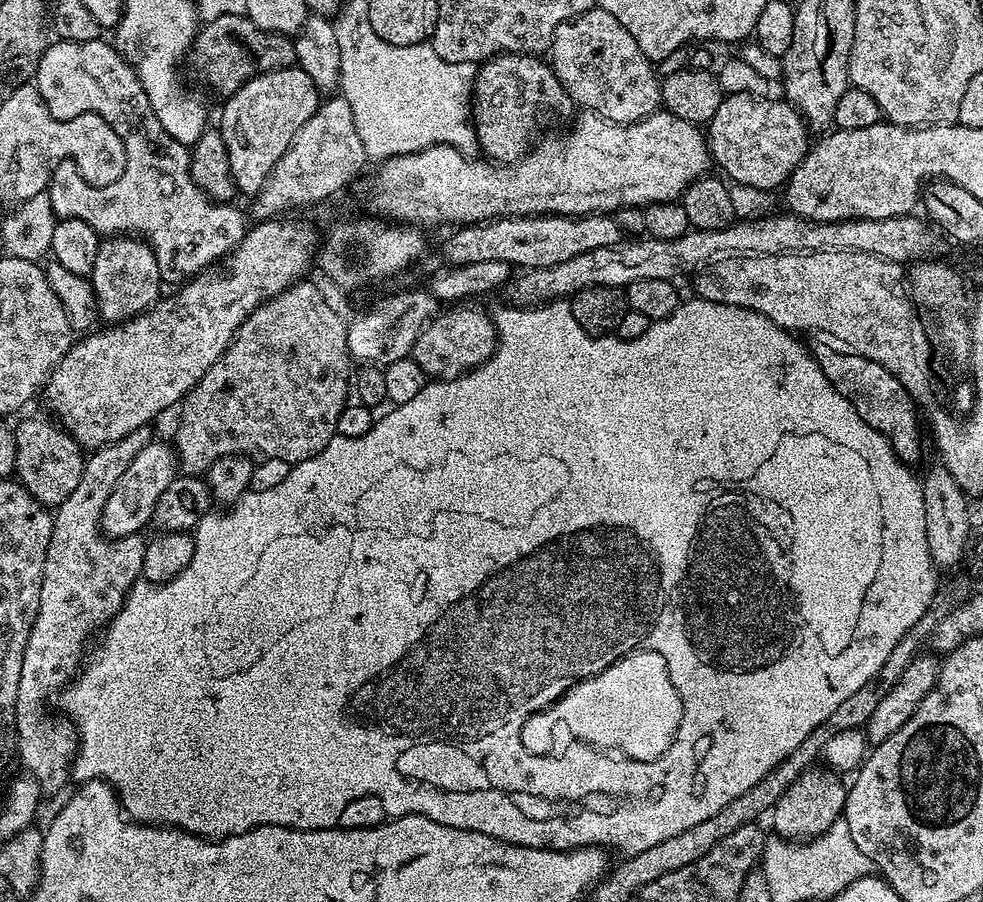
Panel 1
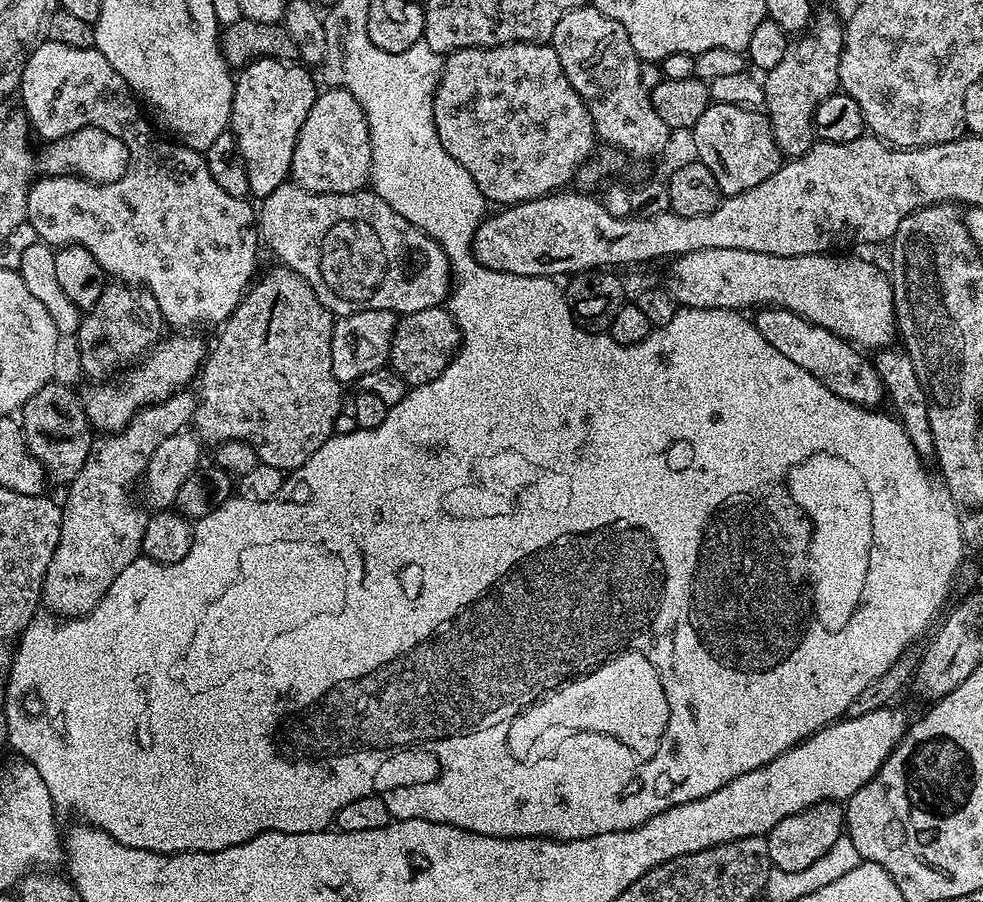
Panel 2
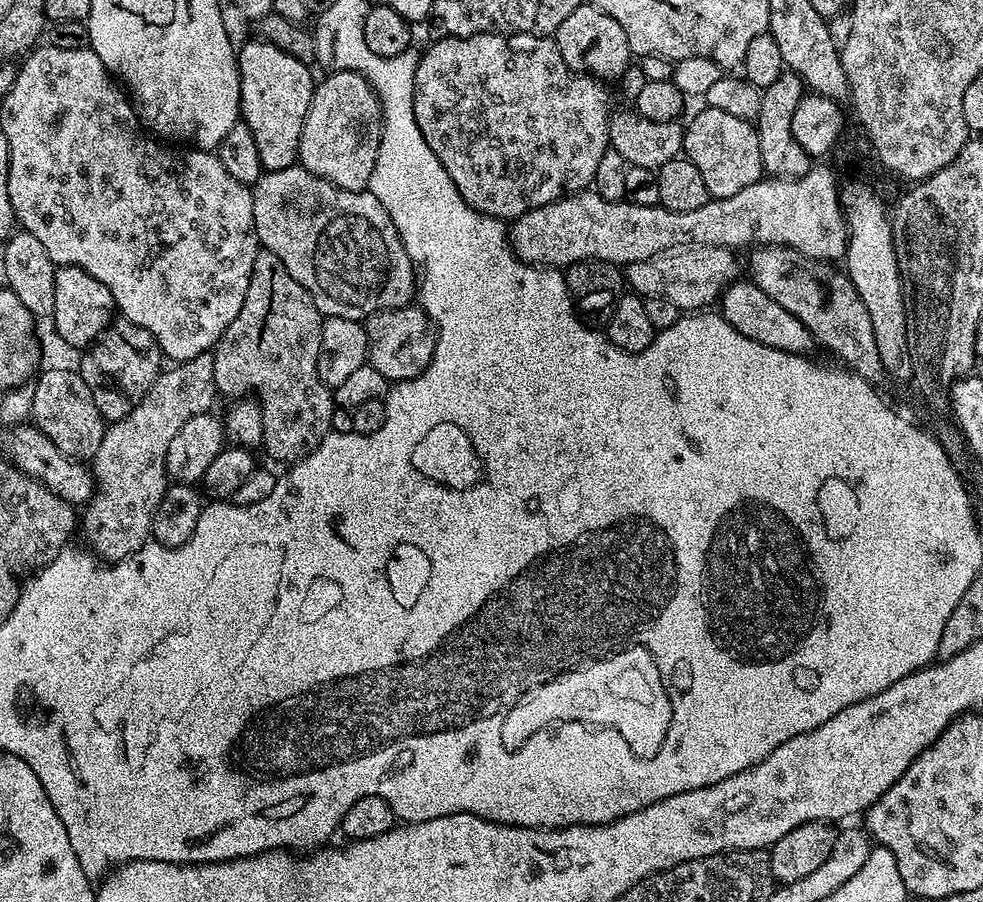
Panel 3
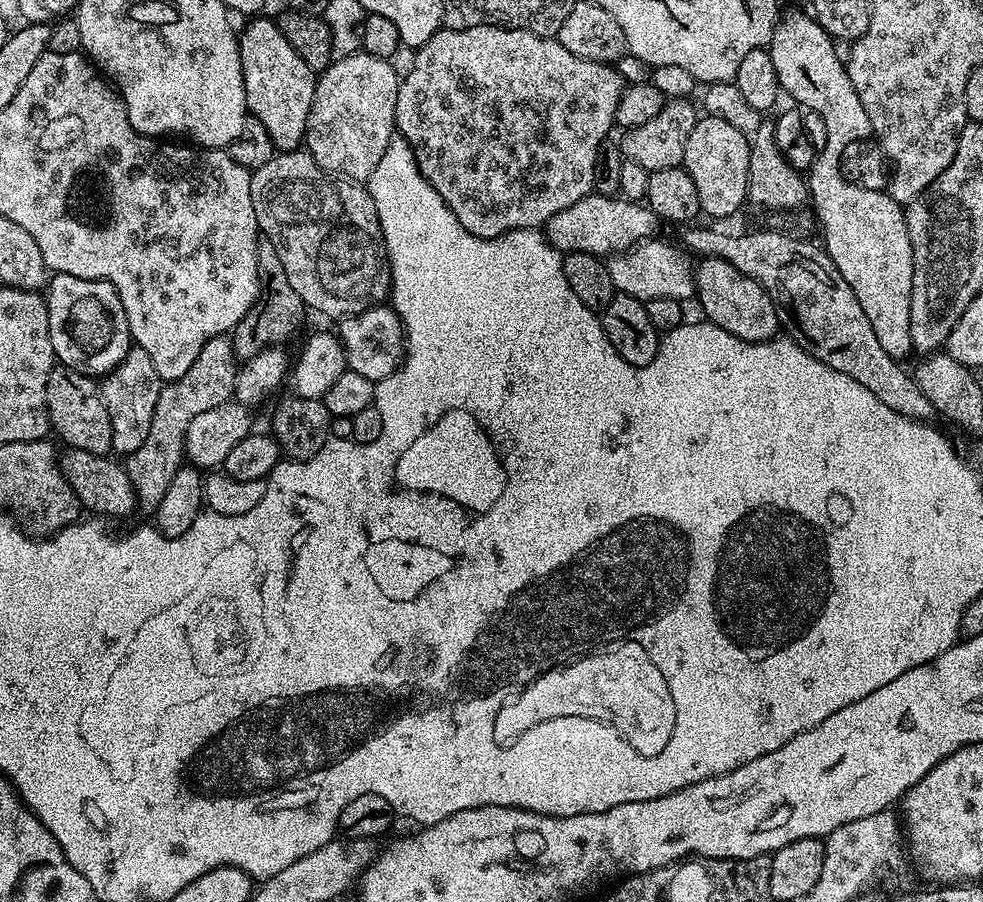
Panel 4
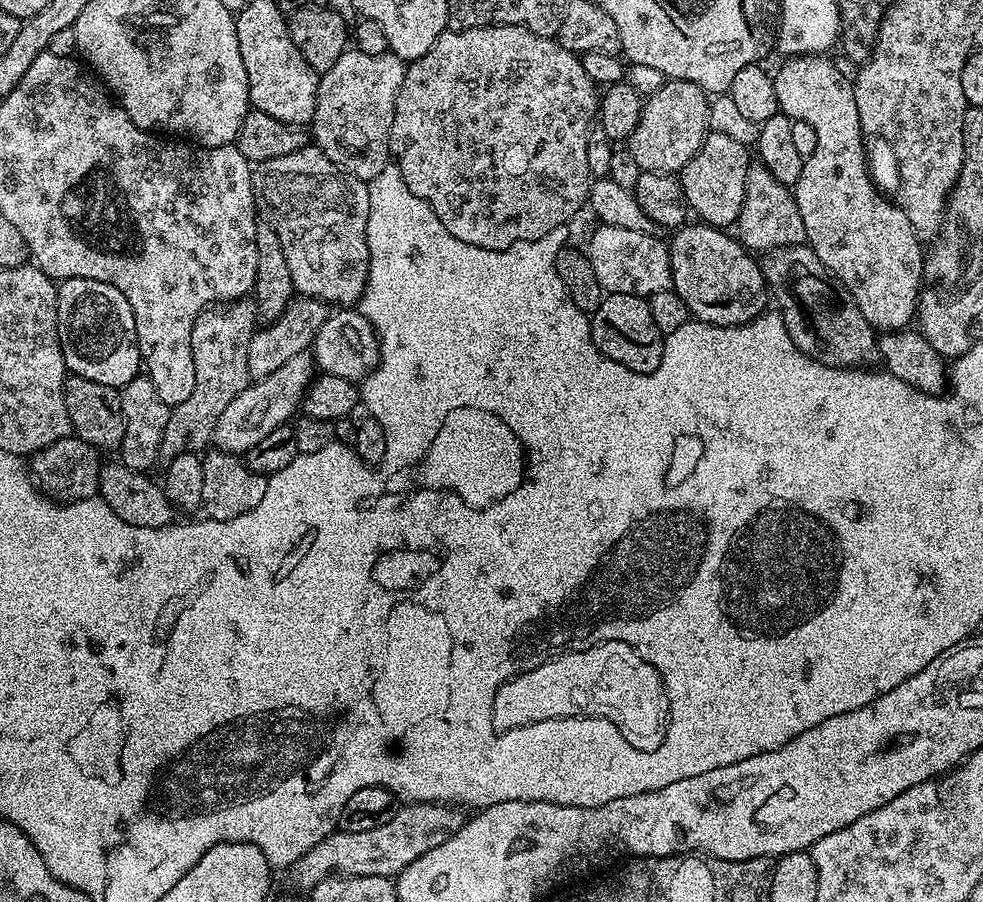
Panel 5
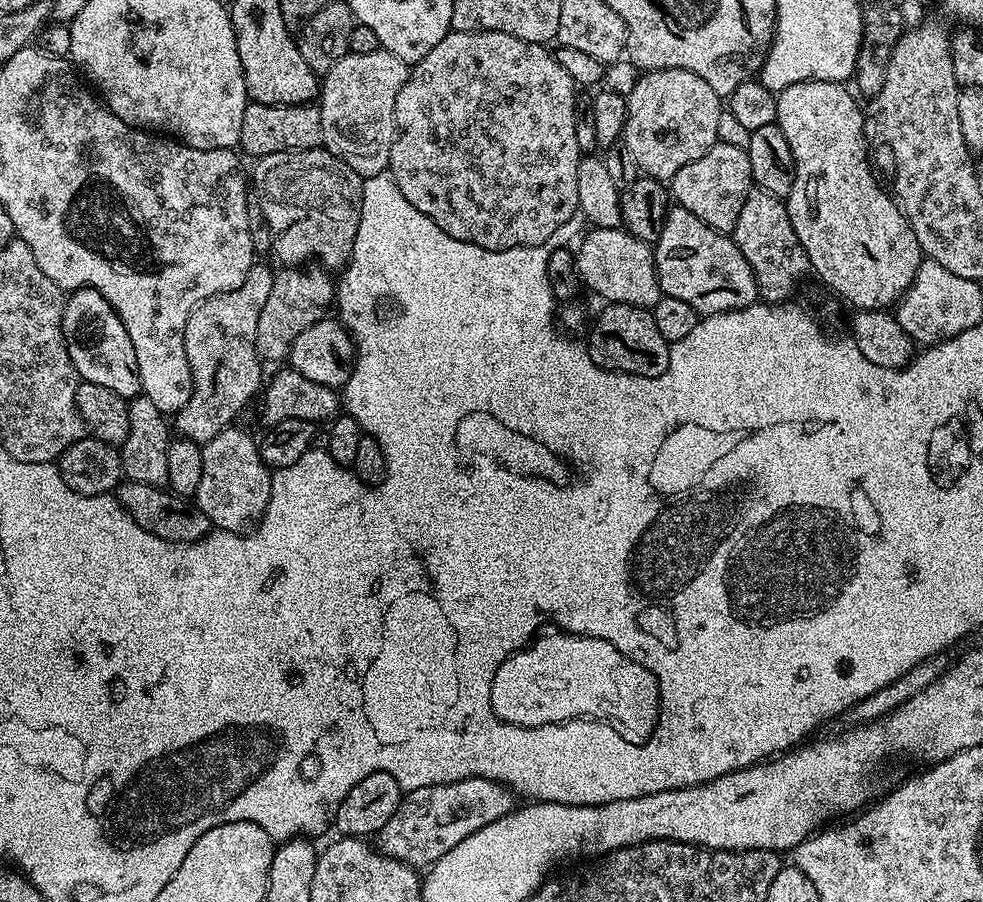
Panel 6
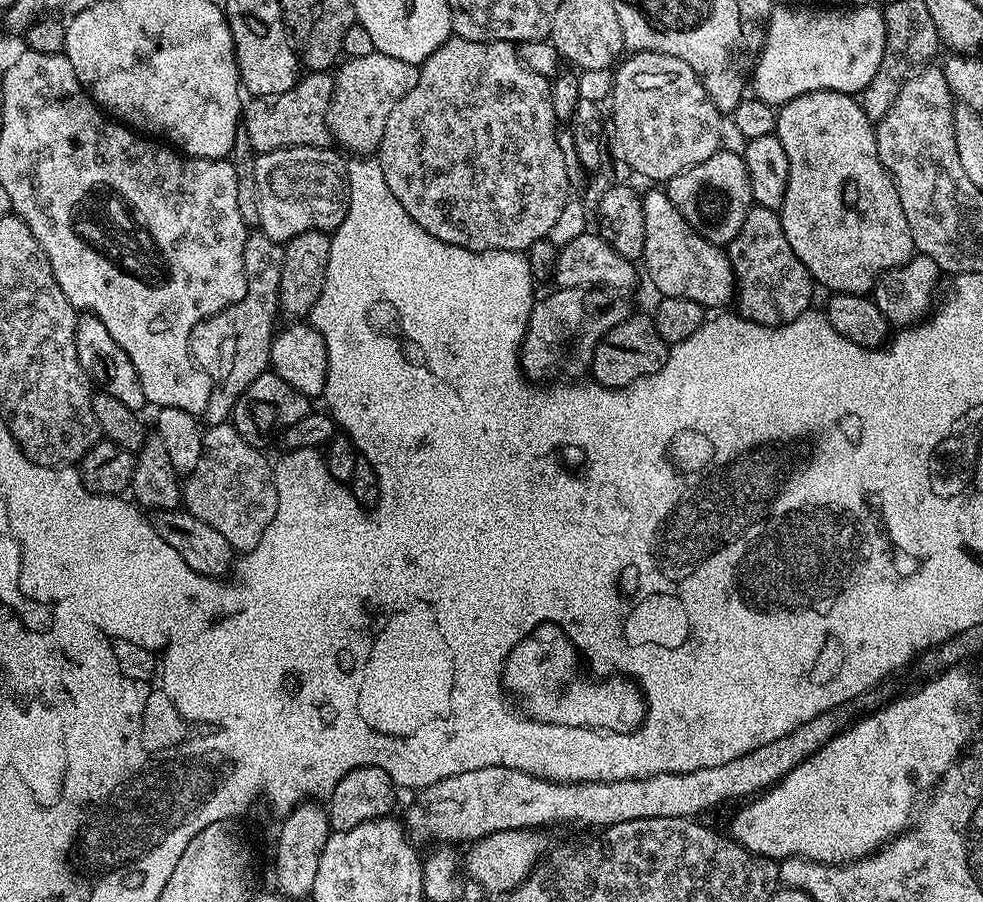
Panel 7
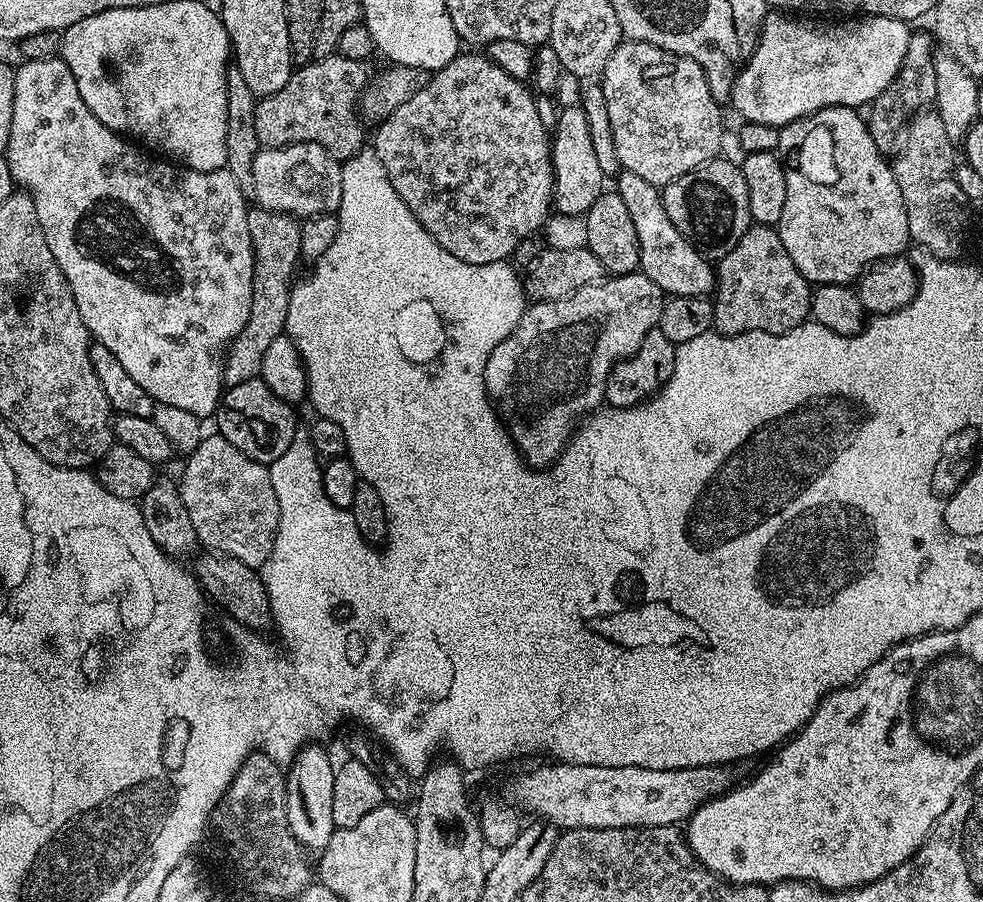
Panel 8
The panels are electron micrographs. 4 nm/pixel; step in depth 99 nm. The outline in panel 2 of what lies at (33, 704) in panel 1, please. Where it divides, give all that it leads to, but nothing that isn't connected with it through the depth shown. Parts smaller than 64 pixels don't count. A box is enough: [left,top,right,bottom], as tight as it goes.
[42,390,198,618]

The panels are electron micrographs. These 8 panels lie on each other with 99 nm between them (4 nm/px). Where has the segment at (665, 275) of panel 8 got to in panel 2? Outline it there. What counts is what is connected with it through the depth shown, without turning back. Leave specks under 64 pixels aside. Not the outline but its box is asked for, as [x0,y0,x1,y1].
[754,306,885,406]

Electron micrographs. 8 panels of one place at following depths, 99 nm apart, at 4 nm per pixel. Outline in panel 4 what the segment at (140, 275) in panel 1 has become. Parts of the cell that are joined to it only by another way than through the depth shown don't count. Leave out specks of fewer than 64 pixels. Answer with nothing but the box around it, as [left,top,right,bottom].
[100,346,162,458]

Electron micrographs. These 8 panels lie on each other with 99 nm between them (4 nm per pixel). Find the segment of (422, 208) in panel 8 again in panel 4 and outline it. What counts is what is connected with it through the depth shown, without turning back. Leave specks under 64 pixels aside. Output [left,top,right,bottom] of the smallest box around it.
[396,26,626,240]

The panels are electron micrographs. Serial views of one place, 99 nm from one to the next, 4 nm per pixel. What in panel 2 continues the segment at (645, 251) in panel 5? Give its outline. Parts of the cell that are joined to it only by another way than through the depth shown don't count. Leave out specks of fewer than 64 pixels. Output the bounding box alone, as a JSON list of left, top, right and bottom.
[662,250,898,350]

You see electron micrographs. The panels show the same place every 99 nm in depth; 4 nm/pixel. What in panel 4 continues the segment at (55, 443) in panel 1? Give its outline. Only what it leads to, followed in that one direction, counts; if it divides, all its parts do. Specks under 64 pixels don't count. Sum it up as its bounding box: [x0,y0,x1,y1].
[46,366,112,456]

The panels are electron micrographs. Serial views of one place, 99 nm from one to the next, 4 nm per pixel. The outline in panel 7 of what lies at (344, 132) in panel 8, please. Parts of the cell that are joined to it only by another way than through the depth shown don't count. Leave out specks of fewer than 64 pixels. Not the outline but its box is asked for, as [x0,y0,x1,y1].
[242,72,336,154]

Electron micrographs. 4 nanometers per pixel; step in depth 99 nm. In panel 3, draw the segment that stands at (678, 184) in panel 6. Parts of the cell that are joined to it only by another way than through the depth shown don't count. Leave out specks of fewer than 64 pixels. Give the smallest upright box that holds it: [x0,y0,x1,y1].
[682,106,765,199]

